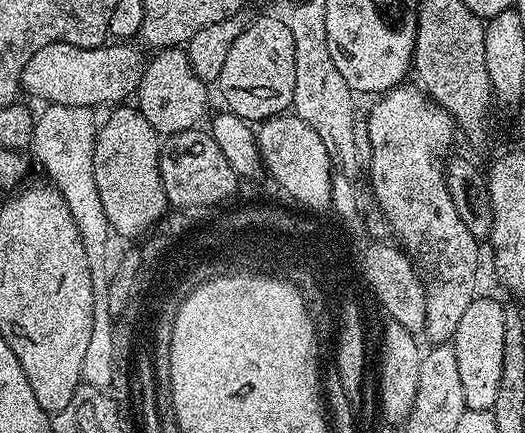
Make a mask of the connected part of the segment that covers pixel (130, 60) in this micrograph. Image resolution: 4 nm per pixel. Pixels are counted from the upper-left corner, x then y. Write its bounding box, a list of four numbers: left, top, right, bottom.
[21,43,145,107]

